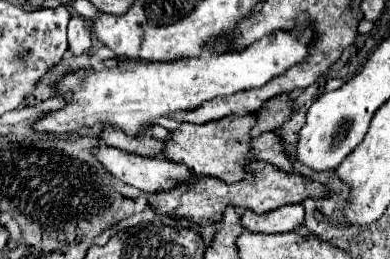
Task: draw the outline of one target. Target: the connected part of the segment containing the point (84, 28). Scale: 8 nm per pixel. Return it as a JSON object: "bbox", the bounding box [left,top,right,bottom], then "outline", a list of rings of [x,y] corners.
{"bbox":[67,17,91,55],"outline":[[[73,17],[69,21],[69,29],[67,29],[67,37],[69,37],[69,51],[73,55],[81,55],[83,51],[87,51],[91,47],[91,27],[83,17]]]}

